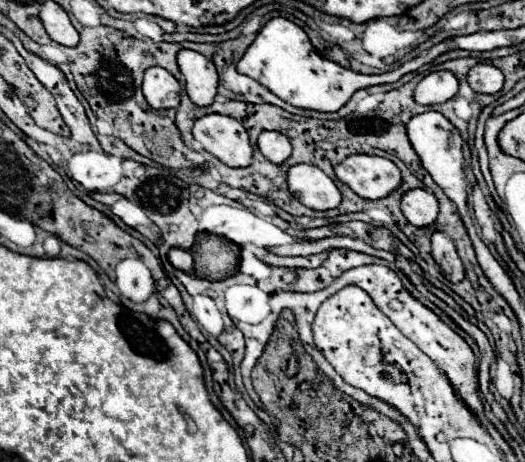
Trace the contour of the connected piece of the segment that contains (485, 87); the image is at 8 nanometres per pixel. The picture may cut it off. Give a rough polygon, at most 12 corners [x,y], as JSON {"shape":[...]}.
{"shape":[[479,62],[469,70],[469,86],[481,94],[503,88],[503,74]]}

